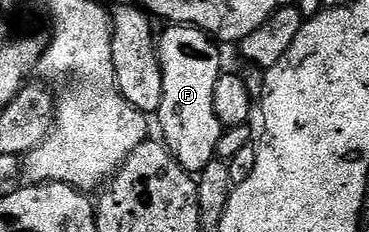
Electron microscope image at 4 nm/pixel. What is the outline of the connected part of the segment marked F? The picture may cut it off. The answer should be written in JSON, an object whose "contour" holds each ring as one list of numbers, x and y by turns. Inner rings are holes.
{"contour":[[167,26,164,32,157,40,157,47,159,49,159,65,163,71,163,93,161,94,161,106,157,113,157,119,159,119,159,132,162,143,166,144,167,149,171,151,171,157,179,163,179,165,185,169,186,172,192,174,198,174,205,170,205,166,209,166,211,160,216,159,217,142,220,142,221,136,225,131,222,122,217,118,217,110,213,110,213,86,217,86,217,78,221,75,221,67,219,68,219,52,217,49,216,41,212,40,206,32,203,32,199,28,193,28,190,26]]}

